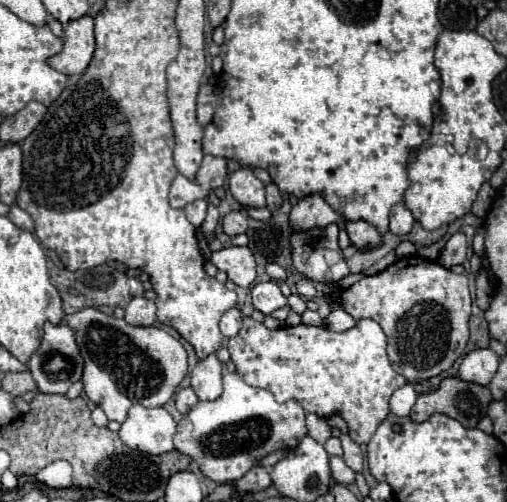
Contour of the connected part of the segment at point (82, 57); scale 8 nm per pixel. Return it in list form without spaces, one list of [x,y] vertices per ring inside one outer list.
[[[82,16],[64,28],[64,48],[60,54],[52,56],[48,64],[66,74],[84,74],[94,54],[94,20],[92,16]]]

